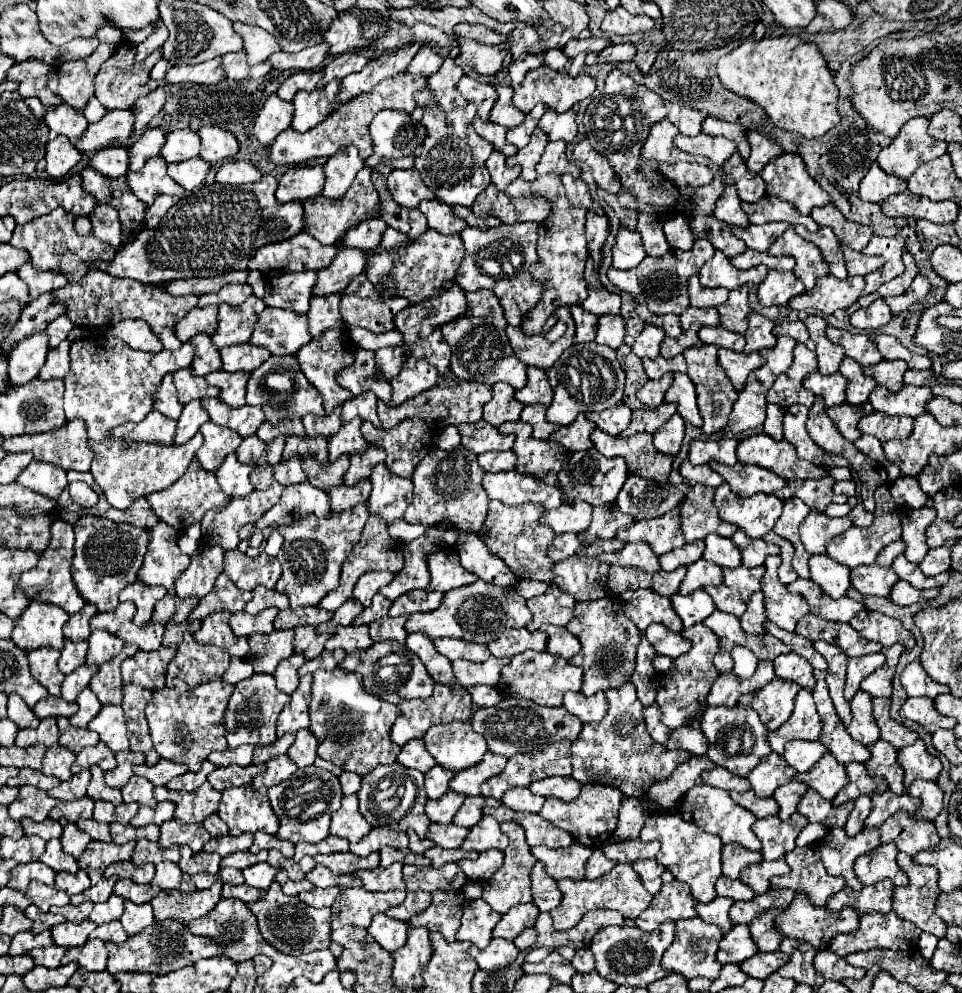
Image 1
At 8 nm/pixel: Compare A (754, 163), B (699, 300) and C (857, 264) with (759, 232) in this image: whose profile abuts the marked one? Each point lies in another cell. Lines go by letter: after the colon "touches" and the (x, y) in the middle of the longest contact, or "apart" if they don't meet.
A: apart
B: apart
C: apart

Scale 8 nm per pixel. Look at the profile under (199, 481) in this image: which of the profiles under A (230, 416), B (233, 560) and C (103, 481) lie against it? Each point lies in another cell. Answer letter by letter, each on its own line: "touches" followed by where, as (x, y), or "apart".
A: apart
B: apart
C: touches (172, 483)

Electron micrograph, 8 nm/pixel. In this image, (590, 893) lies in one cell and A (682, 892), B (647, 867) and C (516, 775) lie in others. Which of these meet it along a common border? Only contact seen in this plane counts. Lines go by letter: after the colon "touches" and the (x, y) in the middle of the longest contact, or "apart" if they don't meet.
A: touches (645, 908)
B: touches (640, 881)
C: apart

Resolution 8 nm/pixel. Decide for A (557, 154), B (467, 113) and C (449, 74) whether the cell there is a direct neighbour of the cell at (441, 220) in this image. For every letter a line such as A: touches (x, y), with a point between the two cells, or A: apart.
A: apart
B: touches (443, 202)
C: apart

